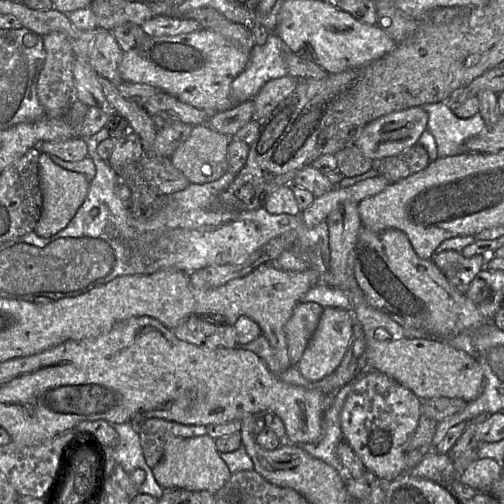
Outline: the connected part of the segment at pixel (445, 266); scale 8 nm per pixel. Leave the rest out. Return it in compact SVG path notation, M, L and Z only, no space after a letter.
M445 250L434 255L432 261L456 290L465 293L475 276L485 267L486 256L476 254L467 258L459 251Z

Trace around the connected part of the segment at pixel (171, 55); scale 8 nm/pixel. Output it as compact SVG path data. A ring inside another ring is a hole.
M208 28L176 36L148 36L133 49L124 52L119 72L126 82L149 84L176 97L178 100L209 113L222 112L235 104L231 98L233 80L246 68L250 53L233 45L221 34Z

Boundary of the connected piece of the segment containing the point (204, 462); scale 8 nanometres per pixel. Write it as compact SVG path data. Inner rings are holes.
M164 432L163 440L164 454L152 469L156 481L164 489L181 488L215 494L230 478L232 473L216 448L215 439L209 434L183 438Z

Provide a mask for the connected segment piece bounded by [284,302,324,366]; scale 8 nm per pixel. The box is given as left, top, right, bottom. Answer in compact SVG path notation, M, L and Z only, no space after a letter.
M316 302L299 303L285 324L288 352L297 366L319 324L324 307Z

